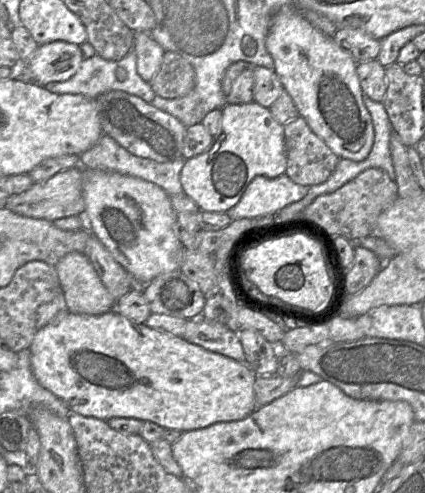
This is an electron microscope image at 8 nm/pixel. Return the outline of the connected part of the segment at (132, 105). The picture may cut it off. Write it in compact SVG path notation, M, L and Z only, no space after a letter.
M120 90L104 92L97 96L96 101L103 134L113 138L133 155L160 163L182 157L186 127L174 116Z

